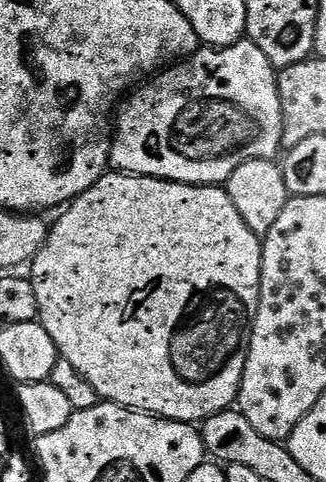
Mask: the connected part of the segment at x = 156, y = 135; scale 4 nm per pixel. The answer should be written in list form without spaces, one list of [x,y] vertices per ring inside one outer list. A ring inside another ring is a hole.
[[[244,39],[238,41],[235,45],[200,48],[199,52],[193,53],[190,57],[164,68],[154,79],[148,80],[142,87],[136,88],[122,102],[121,108],[118,110],[117,120],[113,125],[109,165],[112,170],[120,173],[133,173],[137,177],[159,177],[162,181],[180,181],[186,185],[222,186],[229,179],[229,175],[233,175],[233,171],[237,171],[237,167],[241,167],[241,163],[252,161],[253,159],[269,161],[278,158],[284,145],[285,118],[283,115],[283,100],[279,94],[277,70],[275,66],[269,63],[269,59],[265,59],[265,54],[261,51],[261,47],[257,47],[251,41]]]

